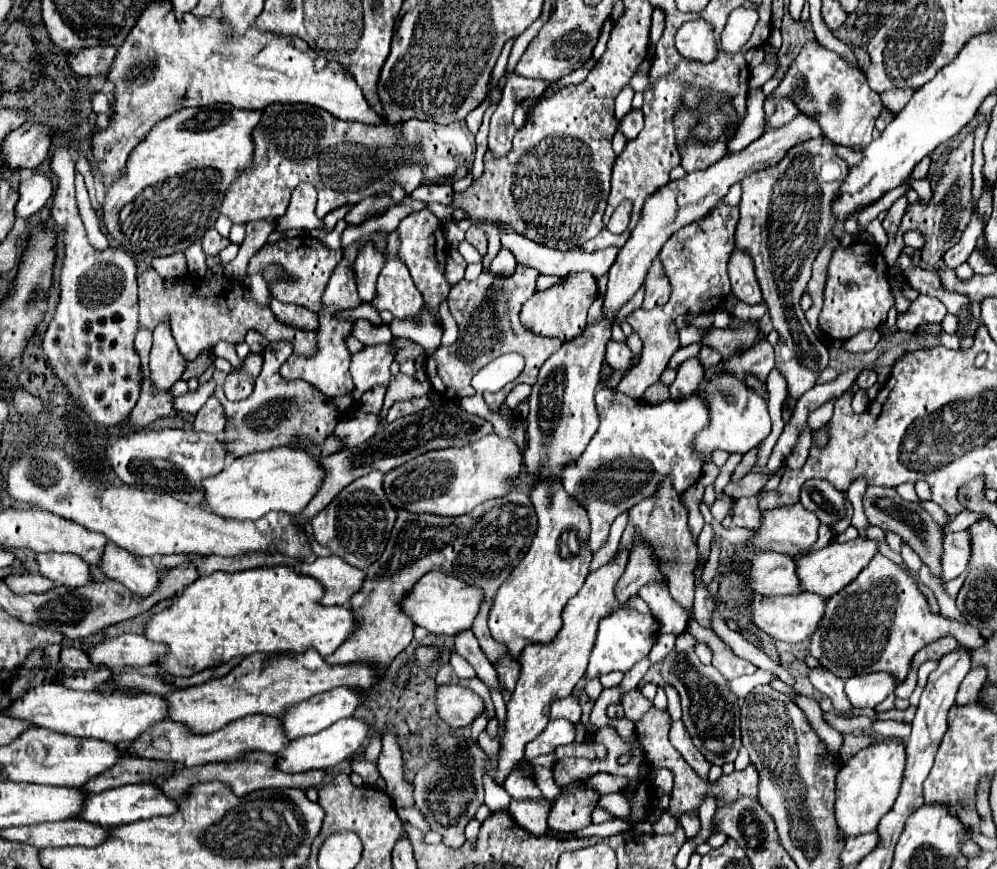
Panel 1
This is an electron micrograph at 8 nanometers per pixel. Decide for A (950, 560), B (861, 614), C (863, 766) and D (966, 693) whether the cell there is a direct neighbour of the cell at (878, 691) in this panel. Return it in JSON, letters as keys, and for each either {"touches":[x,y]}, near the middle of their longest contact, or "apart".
{"A":"apart","B":{"touches":[872,672]},"C":"apart","D":"apart"}

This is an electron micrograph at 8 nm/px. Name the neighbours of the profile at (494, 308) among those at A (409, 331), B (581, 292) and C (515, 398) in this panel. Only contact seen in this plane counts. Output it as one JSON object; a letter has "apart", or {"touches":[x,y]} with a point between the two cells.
{"A":{"touches":[435,350]},"B":{"touches":[540,334]},"C":{"touches":[514,387]}}

